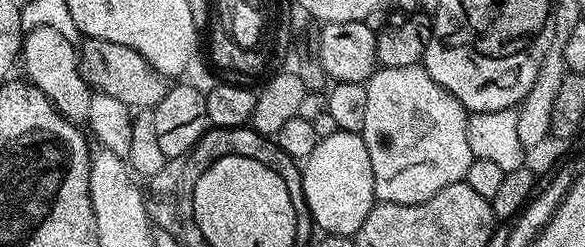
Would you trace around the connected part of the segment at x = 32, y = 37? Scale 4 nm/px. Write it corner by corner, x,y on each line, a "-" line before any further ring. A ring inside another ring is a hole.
40,25
37,28
28,30
22,38
22,56
21,65
25,67
26,78
30,84
33,84
45,95
47,95
53,106
60,111
73,124
83,125
88,122
90,115
91,99
93,98
93,90
81,76
80,58
76,44
68,38
69,35
62,29
54,25

